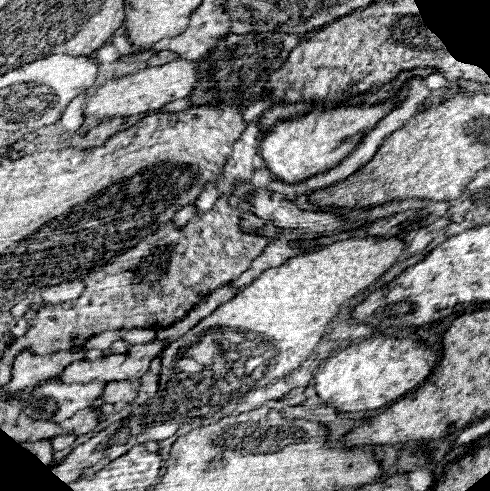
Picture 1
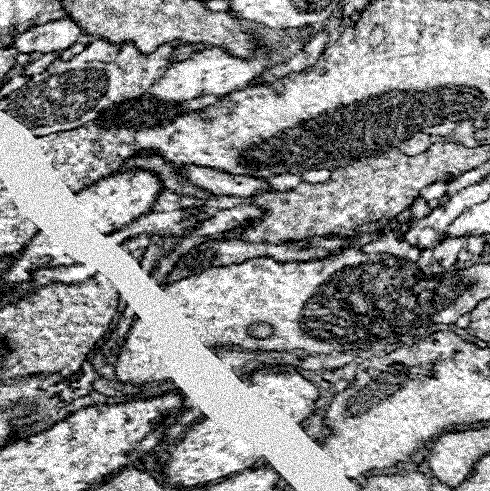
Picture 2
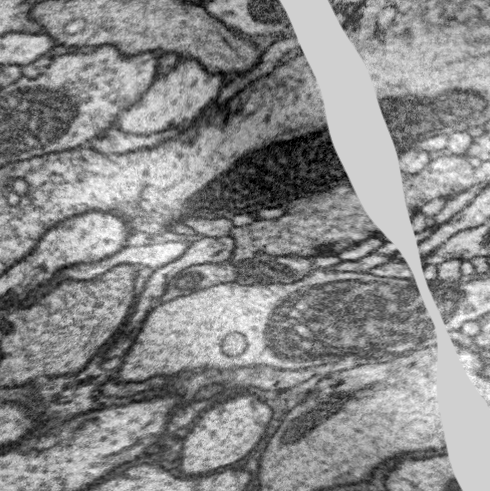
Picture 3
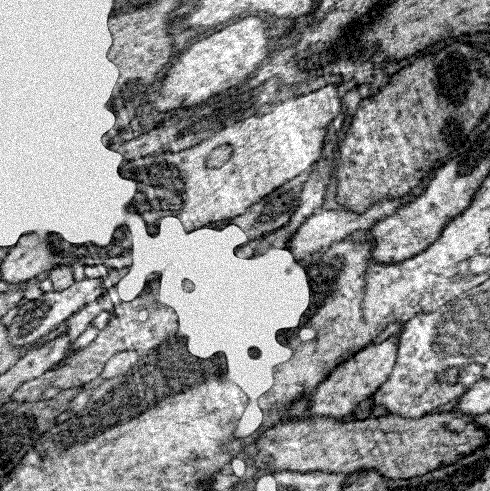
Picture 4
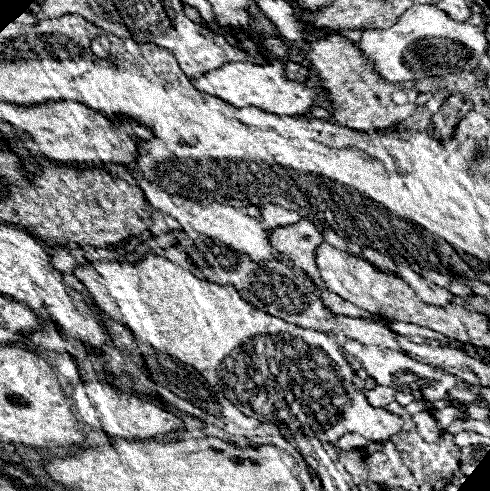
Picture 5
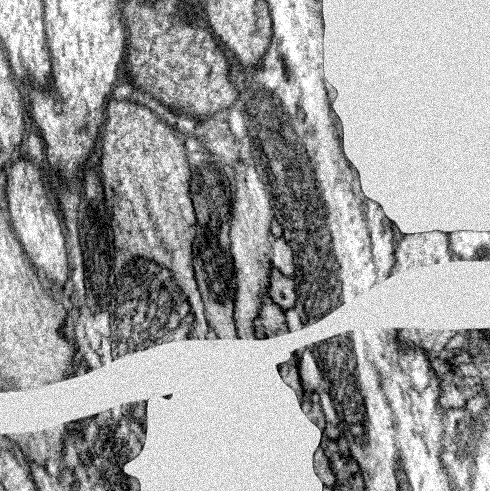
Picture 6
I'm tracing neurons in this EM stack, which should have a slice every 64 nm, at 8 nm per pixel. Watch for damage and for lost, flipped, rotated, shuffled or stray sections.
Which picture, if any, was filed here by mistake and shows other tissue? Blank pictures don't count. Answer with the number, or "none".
none

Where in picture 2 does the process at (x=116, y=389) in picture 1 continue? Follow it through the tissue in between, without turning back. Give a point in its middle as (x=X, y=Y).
(x=447, y=253)

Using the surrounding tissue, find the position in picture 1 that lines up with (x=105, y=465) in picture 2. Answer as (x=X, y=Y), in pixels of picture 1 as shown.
(x=475, y=297)

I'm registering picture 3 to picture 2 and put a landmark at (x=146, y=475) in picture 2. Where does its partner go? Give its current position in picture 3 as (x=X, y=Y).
(x=155, y=467)

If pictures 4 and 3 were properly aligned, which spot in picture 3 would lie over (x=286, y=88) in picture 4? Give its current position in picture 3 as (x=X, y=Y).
(x=174, y=394)

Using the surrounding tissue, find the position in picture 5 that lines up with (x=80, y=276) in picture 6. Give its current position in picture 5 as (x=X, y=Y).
(x=187, y=412)

